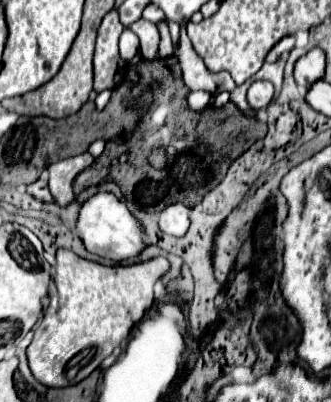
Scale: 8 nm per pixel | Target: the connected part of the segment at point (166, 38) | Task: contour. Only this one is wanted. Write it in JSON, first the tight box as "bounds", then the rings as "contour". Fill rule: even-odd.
{"bounds":[158,23,172,57],"contour":[[[160,23],[158,29],[160,29],[160,35],[162,35],[158,53],[164,53],[164,57],[170,57],[170,55],[172,55],[172,39],[170,39],[170,31],[168,31],[166,23]]]}

